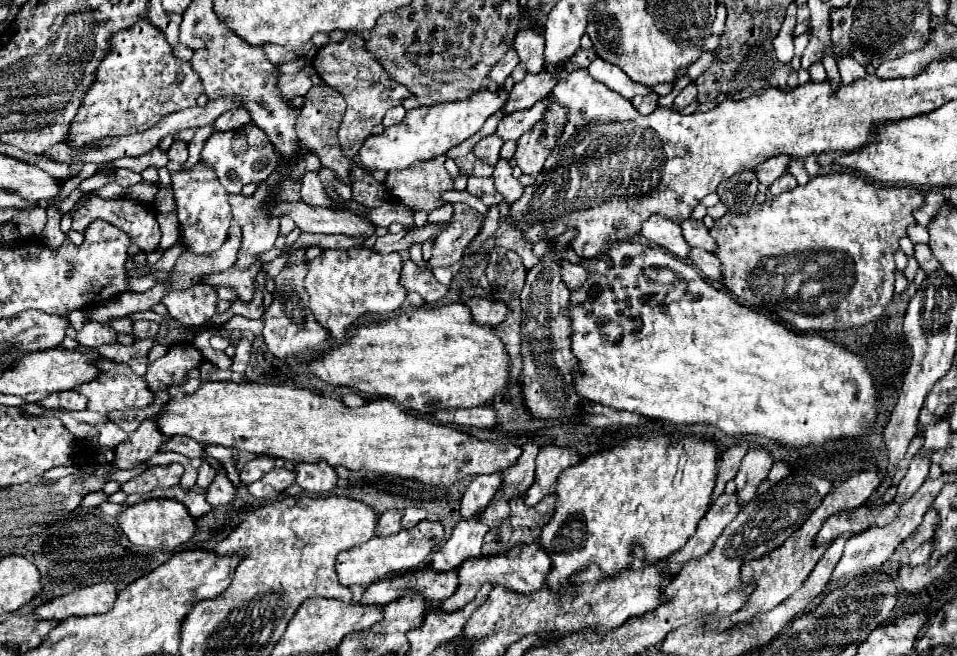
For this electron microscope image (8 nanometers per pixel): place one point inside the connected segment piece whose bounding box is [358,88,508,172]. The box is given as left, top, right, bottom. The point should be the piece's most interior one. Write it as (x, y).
(428, 131)

